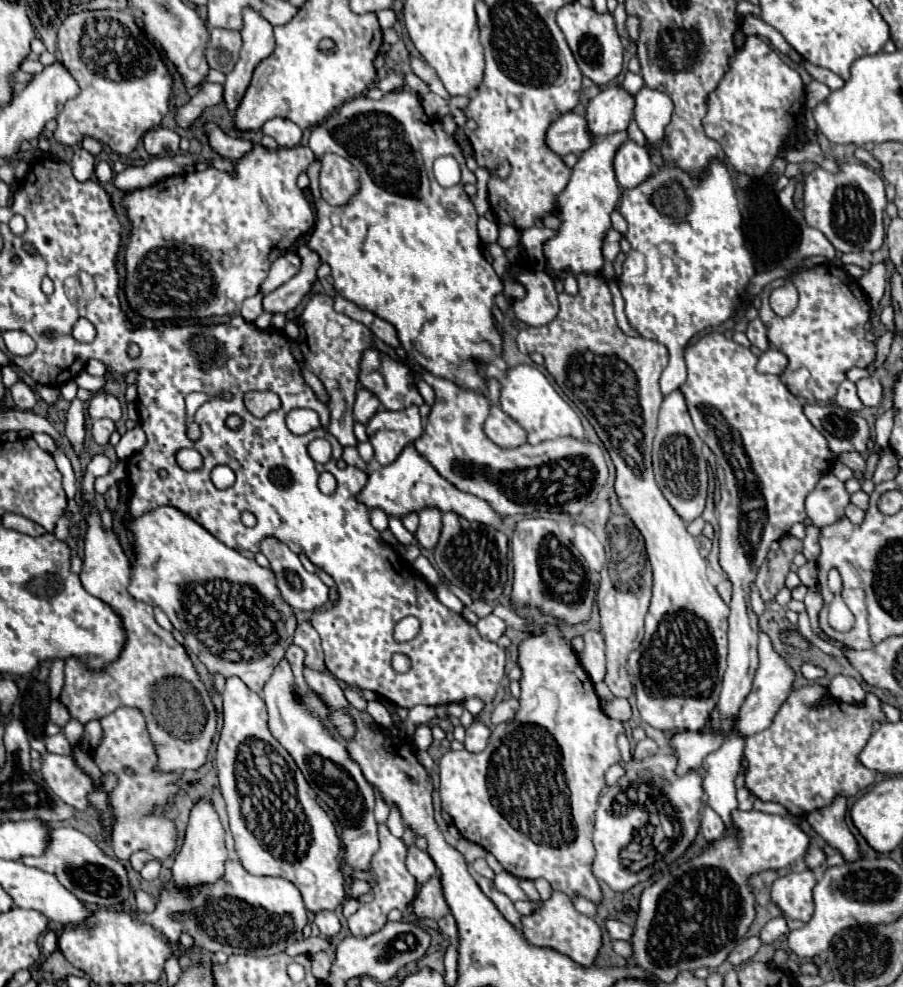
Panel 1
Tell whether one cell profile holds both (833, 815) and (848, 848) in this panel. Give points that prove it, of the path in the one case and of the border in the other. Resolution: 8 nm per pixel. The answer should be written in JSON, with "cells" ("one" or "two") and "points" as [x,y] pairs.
{"cells":"one","points":[[834,831]]}

